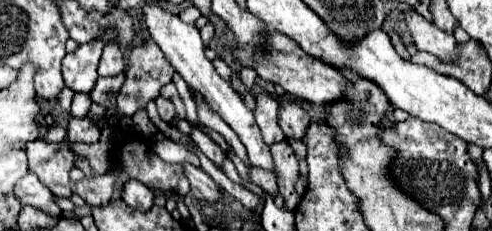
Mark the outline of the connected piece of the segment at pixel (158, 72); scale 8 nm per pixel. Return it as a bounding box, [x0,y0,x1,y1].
[114,39,174,119]

